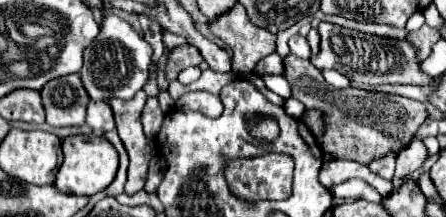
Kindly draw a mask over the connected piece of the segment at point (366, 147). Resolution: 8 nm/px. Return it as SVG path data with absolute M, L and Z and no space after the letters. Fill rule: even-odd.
M293 54L283 58L283 66L283 78L291 84L293 98L301 100L307 108L317 108L325 114L327 130L319 138L319 146L335 158L369 164L373 158L379 158L389 150L399 152L411 142L413 134L427 116L425 106L411 98L367 92L359 88L335 90L323 80L321 70L317 70L309 60L301 60Z

